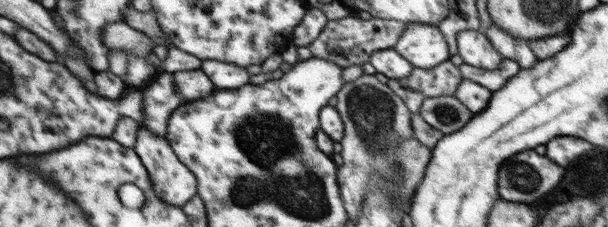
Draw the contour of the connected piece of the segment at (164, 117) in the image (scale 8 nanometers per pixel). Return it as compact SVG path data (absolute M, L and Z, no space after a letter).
M162 71L161 77L158 75L157 79L143 91L143 99L145 123L139 123L140 127L164 136L169 117L181 106L181 97L175 93L172 74Z

